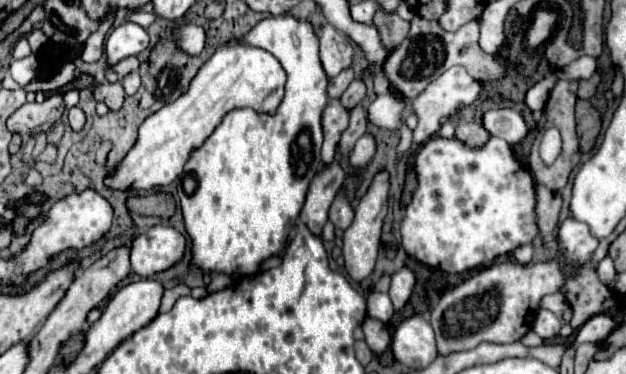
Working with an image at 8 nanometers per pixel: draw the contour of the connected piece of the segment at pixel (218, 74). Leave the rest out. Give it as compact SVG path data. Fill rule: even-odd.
M237 39L227 41L211 55L209 61L203 63L187 93L183 93L171 105L161 107L141 123L135 145L113 167L113 171L105 175L105 187L115 191L147 191L153 187L171 185L183 173L189 151L199 147L215 131L227 111L237 107L253 107L257 111L273 113L283 99L283 85L285 71L271 53L243 45Z

